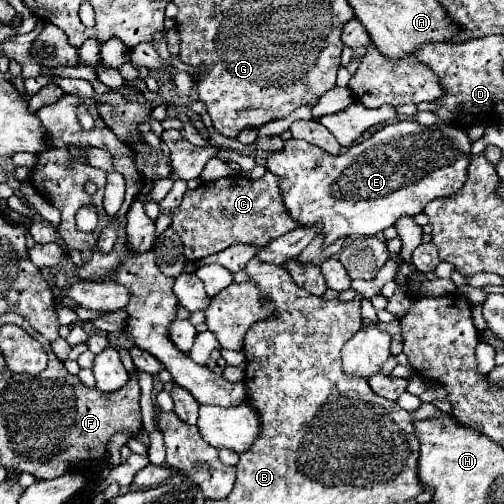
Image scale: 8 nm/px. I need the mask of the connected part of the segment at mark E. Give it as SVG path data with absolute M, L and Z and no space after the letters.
M403 119L385 125L373 137L363 143L351 145L345 153L333 157L311 145L307 141L291 139L285 143L283 151L271 153L267 159L267 169L281 177L281 191L287 211L299 225L321 223L321 233L325 235L325 245L335 243L339 237L351 235L377 235L383 229L397 223L399 217L413 217L423 211L423 207L433 199L445 199L455 195L465 179L471 161L471 139L465 129L457 125L419 125L417 121Z

